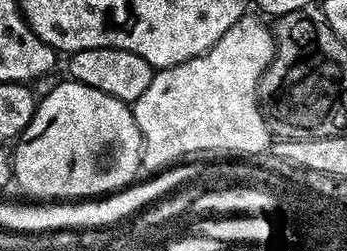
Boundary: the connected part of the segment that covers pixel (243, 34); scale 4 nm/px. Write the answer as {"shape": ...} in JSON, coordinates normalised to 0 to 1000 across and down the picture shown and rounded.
{"shape":[[[709,68],[677,84],[677,100],[666,100],[666,116],[654,116],[654,131],[643,131],[643,147],[631,147],[631,163],[620,163],[620,179],[602,203],[588,203],[573,227],[527,243],[501,267],[467,267],[444,295],[435,339],[424,339],[424,359],[412,371],[412,386],[401,386],[378,414],[383,462],[406,518],[406,562],[412,598],[406,606],[406,661],[429,689],[473,681],[490,657],[507,653],[513,641],[530,637],[536,625],[568,625],[576,602],[651,602],[660,625],[741,625],[749,602],[772,606],[781,586],[781,526],[775,518],[775,486],[767,482],[764,458],[752,442],[752,414],[741,406],[741,343],[758,307],[758,291],[769,275],[769,259],[781,259],[787,239],[787,127],[778,96],[761,72]]]}

